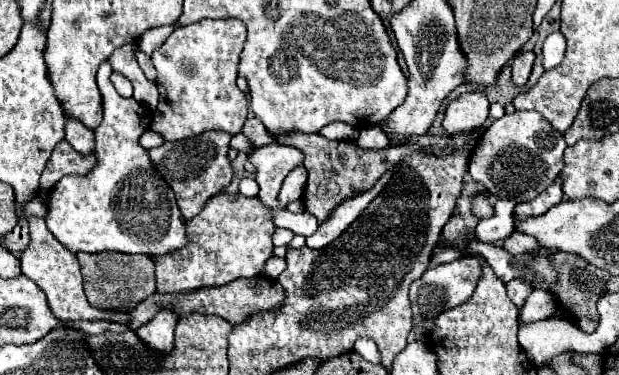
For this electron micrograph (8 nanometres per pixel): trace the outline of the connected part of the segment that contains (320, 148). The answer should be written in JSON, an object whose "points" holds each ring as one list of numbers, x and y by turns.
{"points":[[290,132,290,134,282,134,278,138,278,142,290,144,294,148,300,148,306,156,304,166,308,170,308,182,306,182,306,190,304,190,304,208,306,212,310,212,312,216,318,218,318,222,328,220,328,216,332,214,332,210,342,204,344,200,370,190,376,180,392,170,398,165,404,164,404,156,410,156,412,152,420,150,424,154,428,154,426,148,422,146,400,146,400,148,382,148,382,150,362,150,358,148,354,142,334,142,328,140,320,134,298,134,298,132]]}

